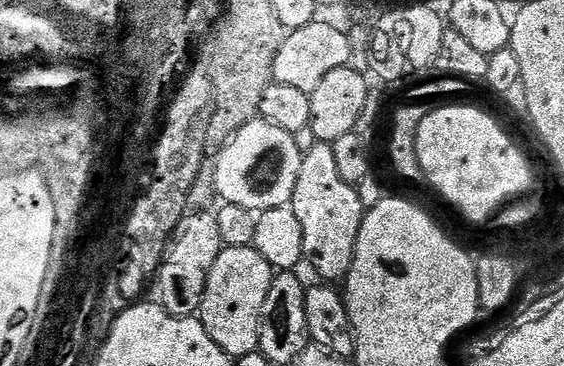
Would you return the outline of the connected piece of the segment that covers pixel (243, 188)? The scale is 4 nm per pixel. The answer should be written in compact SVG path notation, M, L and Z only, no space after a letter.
M261 116L246 120L241 128L233 134L221 147L218 160L213 161L214 176L212 185L219 194L219 199L228 204L240 204L240 208L248 208L255 212L288 206L292 200L292 192L296 192L296 176L300 176L302 153L296 148L293 134L284 132L284 128L276 128L276 124L268 124Z

